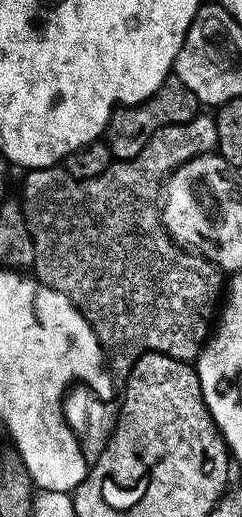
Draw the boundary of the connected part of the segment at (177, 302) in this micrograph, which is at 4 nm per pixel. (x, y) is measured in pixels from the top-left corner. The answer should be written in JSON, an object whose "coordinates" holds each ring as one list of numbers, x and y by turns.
{"coordinates":[[200,113,181,125,157,129,137,157,113,161,101,177,69,177,69,173,59,165,36,167,24,174,27,176,23,179,21,202,33,237,34,278,65,293,65,297,72,299,79,312,88,319,103,347,105,367,112,380,126,381,137,360,151,351,161,351,174,359,194,361,209,338,217,304,225,291,225,275,202,255,196,255,171,240,163,228,161,192,167,176,182,163,214,152,216,148,214,118]]}

